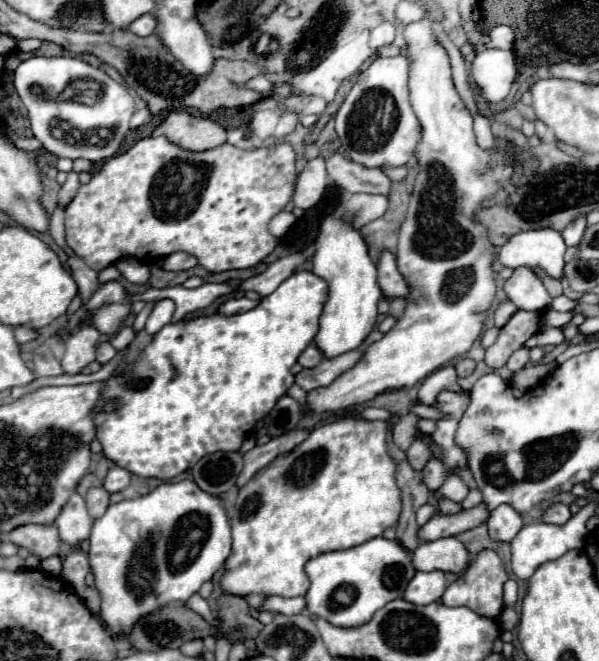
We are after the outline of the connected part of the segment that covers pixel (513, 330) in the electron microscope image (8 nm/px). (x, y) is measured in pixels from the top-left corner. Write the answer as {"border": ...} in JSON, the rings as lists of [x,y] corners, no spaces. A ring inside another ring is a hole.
{"border":[[[517,310],[509,322],[501,328],[495,344],[485,352],[485,364],[489,368],[501,368],[507,364],[509,356],[523,348],[523,344],[541,330],[541,312]]]}

